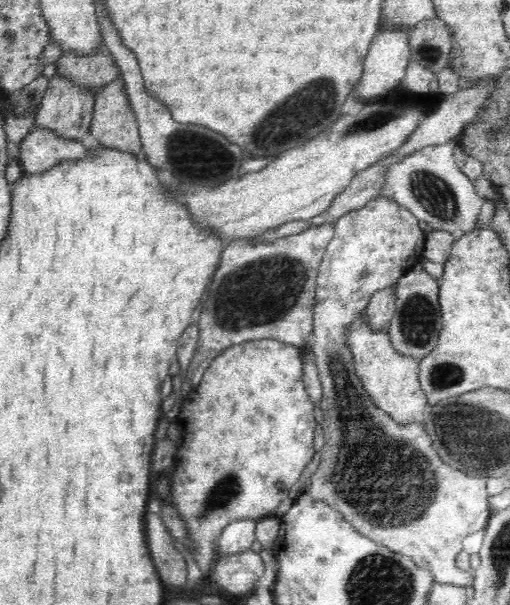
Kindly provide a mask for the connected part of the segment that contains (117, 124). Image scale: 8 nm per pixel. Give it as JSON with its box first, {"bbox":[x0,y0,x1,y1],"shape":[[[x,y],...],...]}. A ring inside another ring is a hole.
{"bbox":[34,47,141,155],"shape":[[[100,47],[92,55],[68,51],[55,65],[56,74],[49,79],[46,95],[36,111],[34,126],[55,130],[72,140],[80,140],[90,131],[100,145],[141,155],[139,125],[129,104],[121,71],[107,48]]]}

